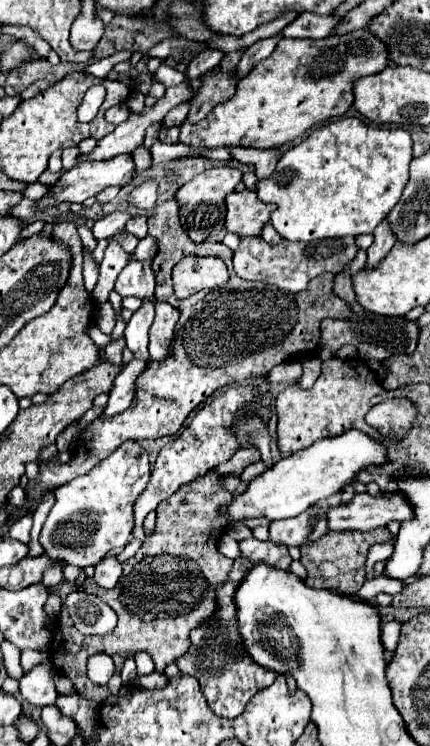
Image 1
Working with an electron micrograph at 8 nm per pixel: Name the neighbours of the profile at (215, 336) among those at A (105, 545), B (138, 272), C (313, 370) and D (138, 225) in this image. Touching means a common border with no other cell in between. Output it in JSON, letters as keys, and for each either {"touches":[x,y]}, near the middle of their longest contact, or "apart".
{"A":{"touches":[95,464]},"B":{"touches":[155,278]},"C":{"touches":[310,359]},"D":{"touches":[146,226]}}

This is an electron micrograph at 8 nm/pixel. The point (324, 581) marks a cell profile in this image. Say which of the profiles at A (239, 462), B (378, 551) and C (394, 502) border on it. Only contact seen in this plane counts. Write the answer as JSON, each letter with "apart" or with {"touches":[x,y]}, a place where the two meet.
{"A":"apart","B":{"touches":[367,554]},"C":{"touches":[358,530]}}

